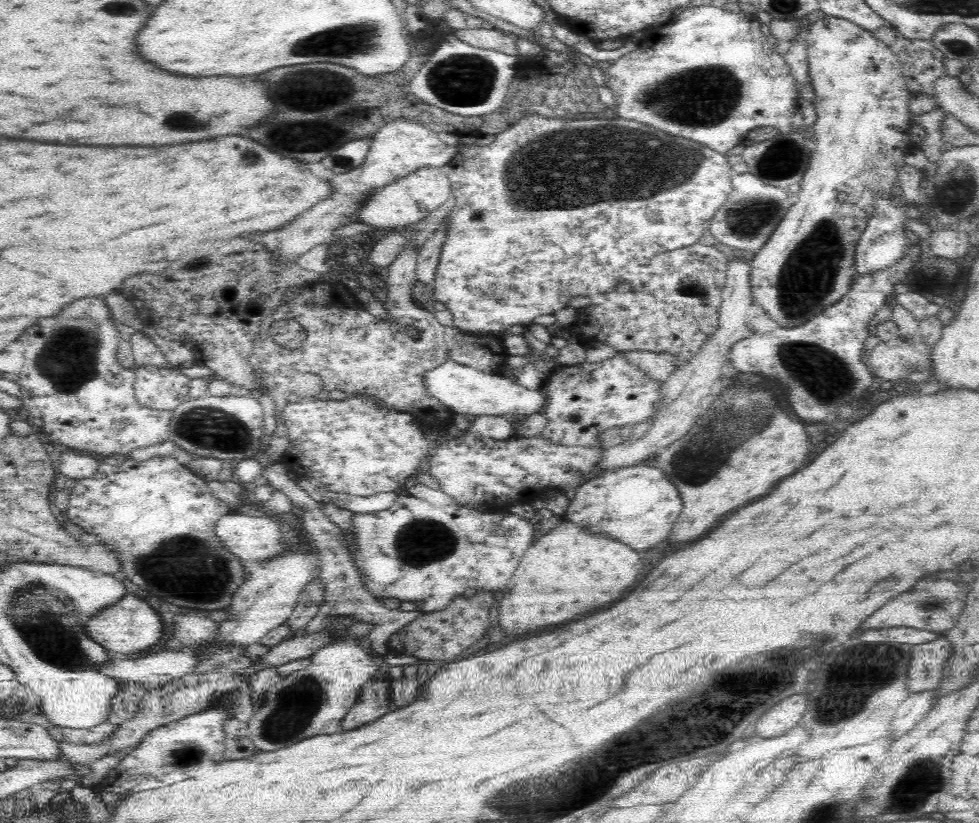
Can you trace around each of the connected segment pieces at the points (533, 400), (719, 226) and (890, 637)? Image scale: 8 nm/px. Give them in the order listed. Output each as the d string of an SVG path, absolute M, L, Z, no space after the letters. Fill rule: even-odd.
M446 361L433 370L422 374L424 386L430 394L434 395L446 408L451 409L458 416L459 421L473 415L505 415L515 420L541 412L548 400L547 395L541 390L532 390L520 386L516 381L500 373L482 372L477 368L466 366L454 361Z
M736 173L731 177L732 192L724 206L716 212L708 222L708 240L721 248L738 248L746 250L748 256L759 251L768 242L776 227L780 224L784 215L795 204L798 198L796 190L781 189L770 184L755 174ZM726 244L726 246L722 246Z
M899 626L892 628L866 628L860 634L862 642L880 642L896 645L917 645L932 642L940 636L939 633L920 630L912 627Z

